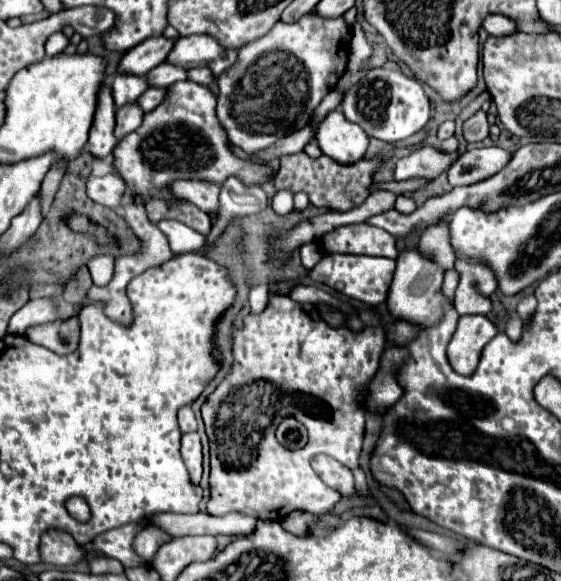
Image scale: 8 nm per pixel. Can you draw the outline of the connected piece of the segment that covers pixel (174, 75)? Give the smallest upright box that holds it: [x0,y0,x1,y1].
[145,63,187,89]

